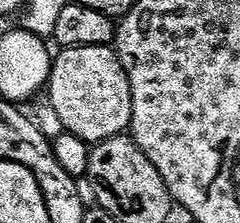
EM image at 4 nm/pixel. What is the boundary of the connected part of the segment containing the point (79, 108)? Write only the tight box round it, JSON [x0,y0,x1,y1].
[49,45,133,143]

